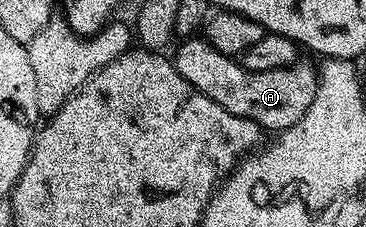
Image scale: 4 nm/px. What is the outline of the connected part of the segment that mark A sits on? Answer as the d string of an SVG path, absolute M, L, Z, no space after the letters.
M180 48L174 55L176 69L184 73L186 82L190 82L202 94L206 94L214 102L218 102L230 114L238 114L242 118L250 118L260 125L261 129L275 134L285 128L294 126L310 110L310 102L314 102L314 94L318 83L318 72L315 67L297 62L288 68L279 68L269 72L250 72L240 74L233 84L228 84L228 76L224 72L191 72L188 69L188 52Z

